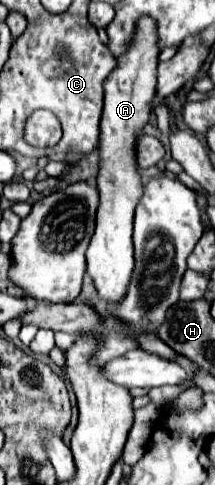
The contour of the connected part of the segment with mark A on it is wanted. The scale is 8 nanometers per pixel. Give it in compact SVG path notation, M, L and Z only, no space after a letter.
M141 19L141 31L137 31L137 43L129 47L125 59L117 59L119 65L105 81L105 115L101 119L101 167L97 177L97 187L101 203L97 209L97 229L87 249L87 273L93 285L107 305L117 305L125 299L131 275L135 269L133 253L133 211L137 199L141 199L141 177L137 173L137 163L133 163L133 141L141 135L143 125L149 119L155 99L157 85L157 35L153 35L153 23Z

